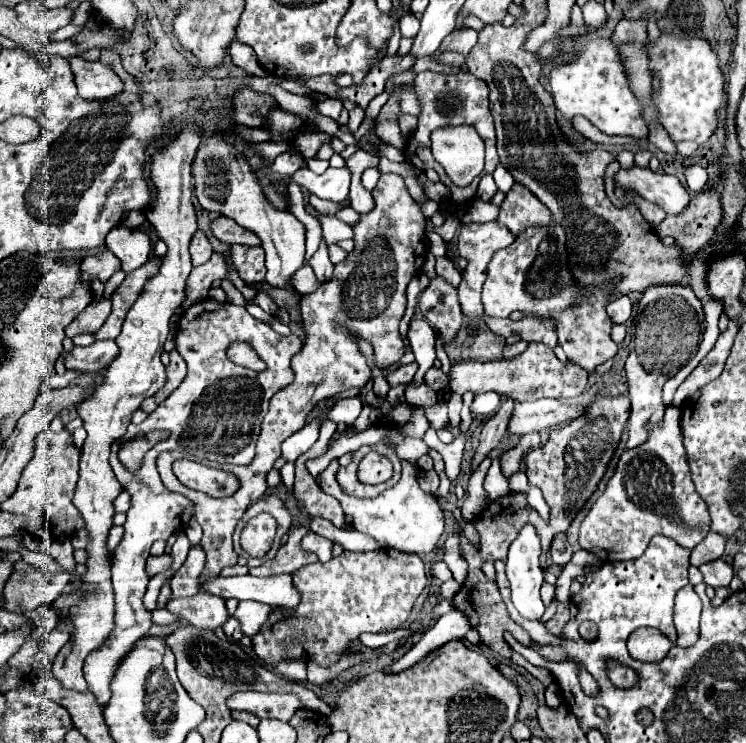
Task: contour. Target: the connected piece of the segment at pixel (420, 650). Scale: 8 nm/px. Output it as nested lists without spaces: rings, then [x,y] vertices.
[[[453,608],[449,614],[443,614],[427,632],[423,632],[421,640],[419,640],[401,660],[397,660],[397,662],[391,666],[391,672],[397,674],[397,672],[409,668],[409,666],[417,664],[417,662],[419,662],[423,656],[427,656],[431,650],[435,650],[435,648],[447,644],[447,642],[453,640],[453,638],[455,638],[455,640],[461,640],[461,638],[467,634],[469,628],[471,628],[471,626],[469,626],[467,614],[461,612],[461,610],[457,610],[457,608]]]

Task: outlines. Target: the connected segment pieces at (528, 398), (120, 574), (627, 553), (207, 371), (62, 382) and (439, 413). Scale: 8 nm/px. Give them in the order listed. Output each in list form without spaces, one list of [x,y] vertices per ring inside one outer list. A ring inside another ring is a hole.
[[[529,342],[527,350],[511,360],[493,360],[493,362],[475,362],[475,360],[461,360],[451,368],[451,392],[465,394],[473,392],[483,394],[489,390],[495,390],[503,396],[511,396],[517,402],[533,402],[539,398],[575,398],[579,396],[587,386],[589,372],[583,370],[573,360],[561,362],[549,346],[543,342]]]
[[[167,440],[163,444],[157,444],[155,448],[151,448],[145,454],[141,470],[137,474],[127,474],[127,470],[117,460],[119,444],[113,442],[113,448],[111,448],[111,466],[113,466],[117,480],[131,494],[131,508],[127,512],[127,522],[123,526],[125,536],[123,536],[119,548],[115,550],[115,560],[111,564],[113,590],[115,590],[115,632],[111,634],[111,640],[107,640],[107,644],[103,644],[103,648],[99,648],[99,650],[91,652],[91,656],[87,656],[85,668],[83,668],[89,690],[97,696],[97,702],[101,706],[107,704],[107,696],[111,696],[109,682],[111,682],[111,672],[115,672],[115,664],[119,664],[119,660],[123,658],[123,652],[127,652],[127,648],[131,648],[131,644],[135,644],[135,640],[139,640],[139,636],[145,636],[147,630],[151,628],[151,614],[143,606],[143,594],[145,594],[145,588],[149,582],[149,576],[145,572],[149,548],[155,540],[167,540],[173,530],[179,530],[181,526],[185,528],[187,520],[191,518],[193,502],[175,500],[177,494],[169,492],[157,474],[157,468],[155,468],[157,454],[167,448],[169,448]]]
[[[669,406],[663,420],[653,424],[649,438],[633,450],[625,450],[617,462],[615,474],[607,482],[601,498],[587,512],[579,544],[593,552],[601,562],[639,558],[653,536],[663,534],[679,546],[693,550],[709,532],[709,512],[689,476],[687,456],[681,438],[681,410]]]
[[[209,298],[209,304],[205,304],[205,306],[215,306],[215,310],[203,310],[195,318],[183,316],[179,320],[179,330],[177,330],[177,336],[175,336],[175,350],[187,362],[185,380],[179,384],[177,390],[171,392],[171,396],[165,402],[161,402],[149,414],[149,418],[145,422],[141,422],[137,426],[129,424],[125,440],[133,438],[137,434],[145,434],[149,430],[169,430],[173,438],[187,438],[187,436],[189,438],[191,436],[205,438],[205,436],[211,436],[209,438],[209,448],[215,454],[215,456],[211,454],[211,458],[217,464],[249,464],[255,456],[255,444],[257,444],[257,438],[259,438],[259,432],[261,432],[261,422],[267,414],[269,400],[275,392],[279,392],[279,390],[283,390],[285,386],[291,384],[291,380],[293,380],[291,360],[293,360],[295,354],[301,352],[303,342],[295,334],[291,334],[291,336],[277,334],[267,322],[253,318],[243,306],[235,306],[231,302],[217,302],[213,298]],[[233,342],[251,344],[251,348],[257,350],[257,356],[267,364],[267,368],[261,370],[261,372],[255,372],[255,370],[249,370],[249,368],[243,368],[243,366],[231,362],[227,358],[227,348]]]
[[[67,372],[65,376],[59,376],[59,374],[51,374],[45,382],[43,382],[43,386],[49,386],[49,390],[61,390],[61,388],[65,388],[71,380],[75,380],[79,374],[77,372]]]
[[[435,404],[435,406],[427,408],[425,416],[427,416],[431,428],[443,428],[449,422],[449,418],[447,418],[447,406],[445,404]]]

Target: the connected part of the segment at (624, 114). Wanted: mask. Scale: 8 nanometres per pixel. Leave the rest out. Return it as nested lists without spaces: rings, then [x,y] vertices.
[[[589,40],[583,46],[583,52],[571,64],[555,66],[549,72],[551,78],[551,94],[557,110],[565,120],[575,116],[585,116],[593,126],[597,126],[603,134],[609,136],[631,136],[645,138],[647,124],[641,114],[641,106],[633,92],[629,90],[623,66],[619,62],[617,48],[611,40]]]

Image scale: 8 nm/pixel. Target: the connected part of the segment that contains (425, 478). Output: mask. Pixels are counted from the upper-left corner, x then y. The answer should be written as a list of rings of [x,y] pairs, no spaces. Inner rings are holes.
[[[435,470],[419,472],[419,482],[423,484],[425,492],[433,492],[433,496],[437,496],[437,486],[439,486],[440,480]]]

